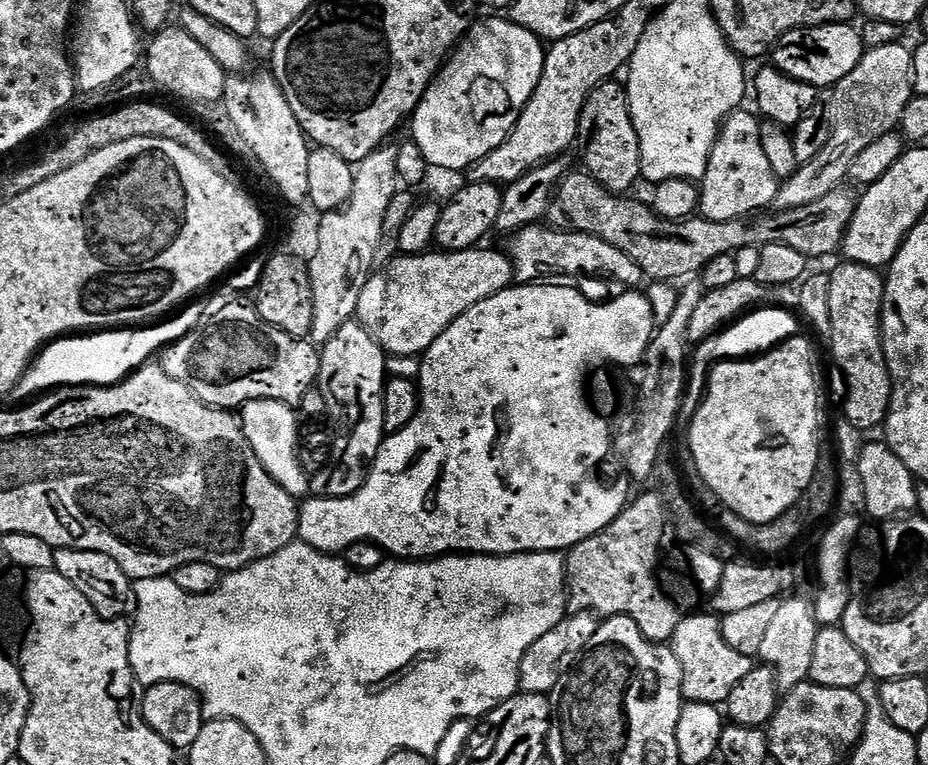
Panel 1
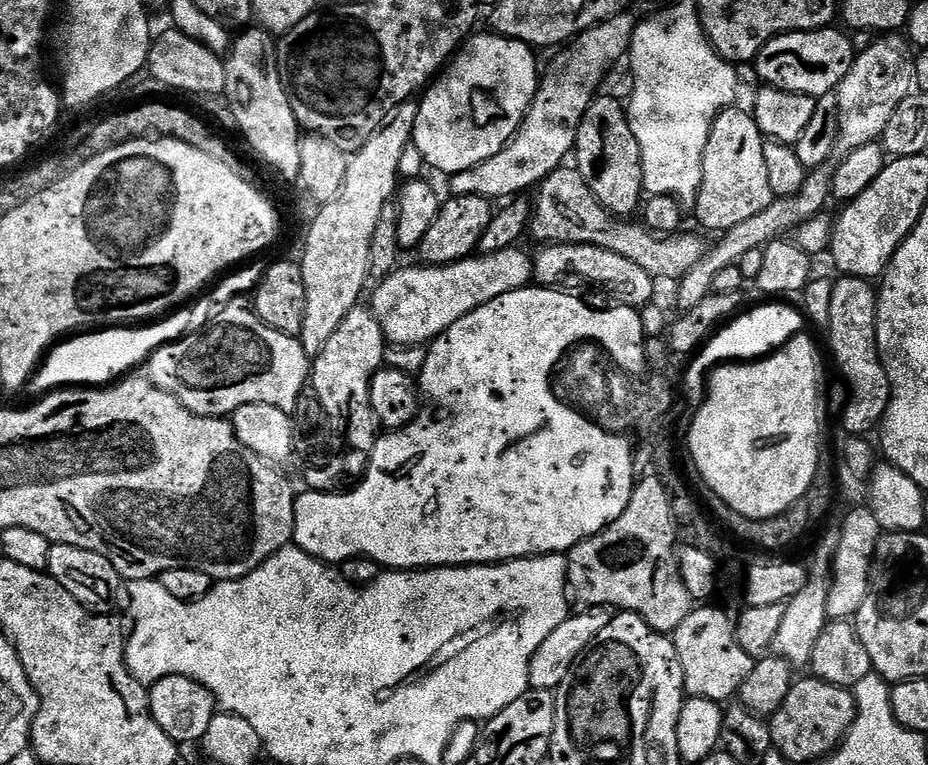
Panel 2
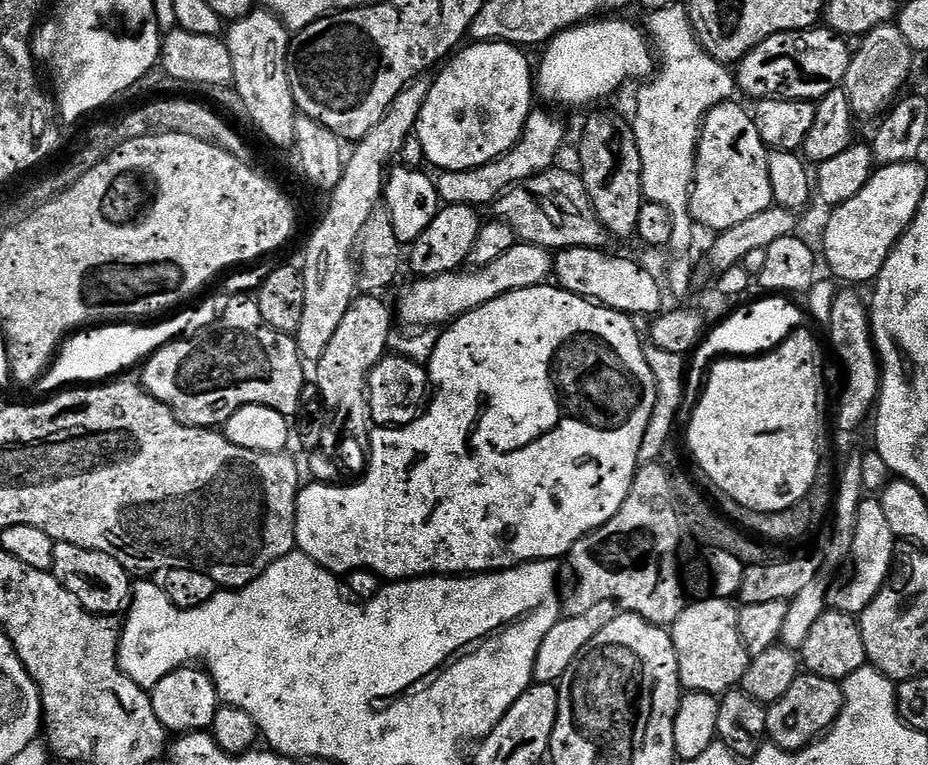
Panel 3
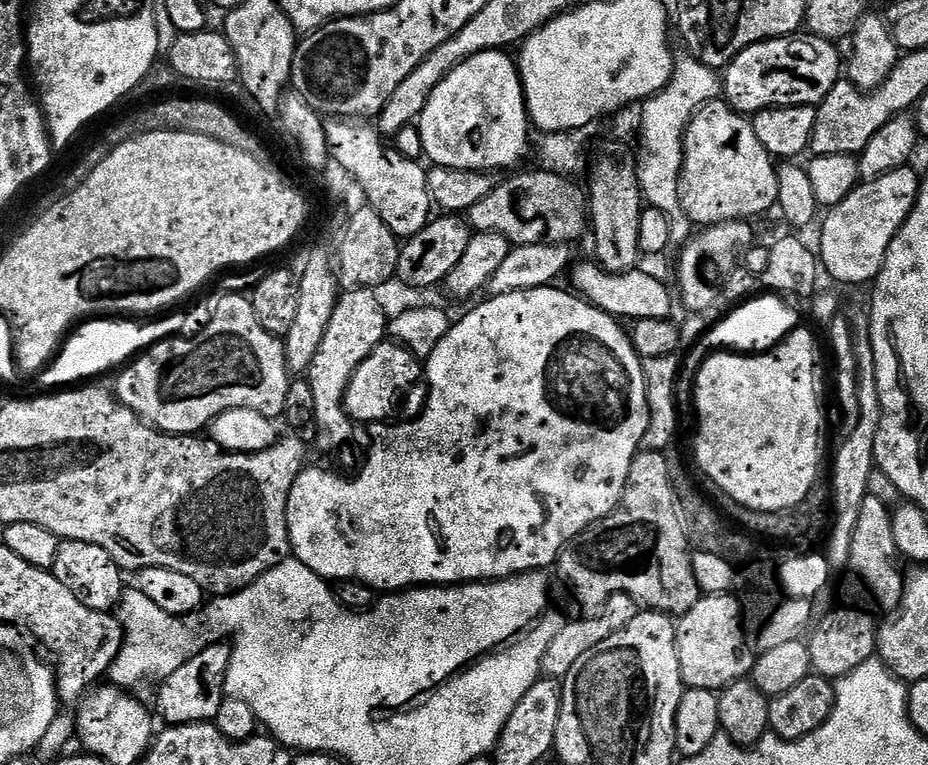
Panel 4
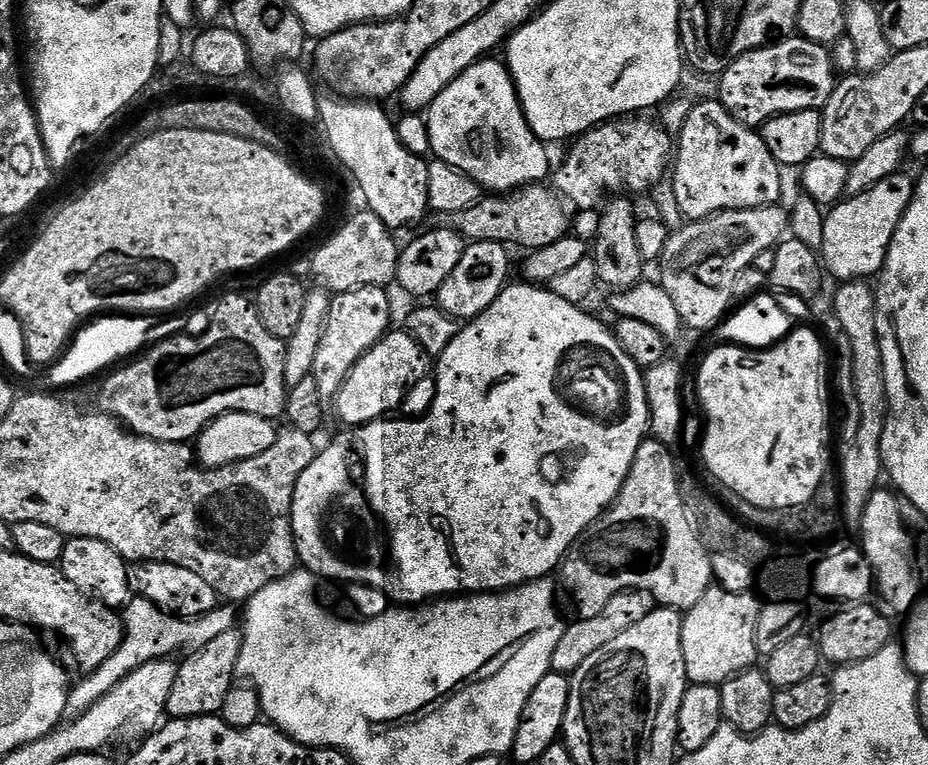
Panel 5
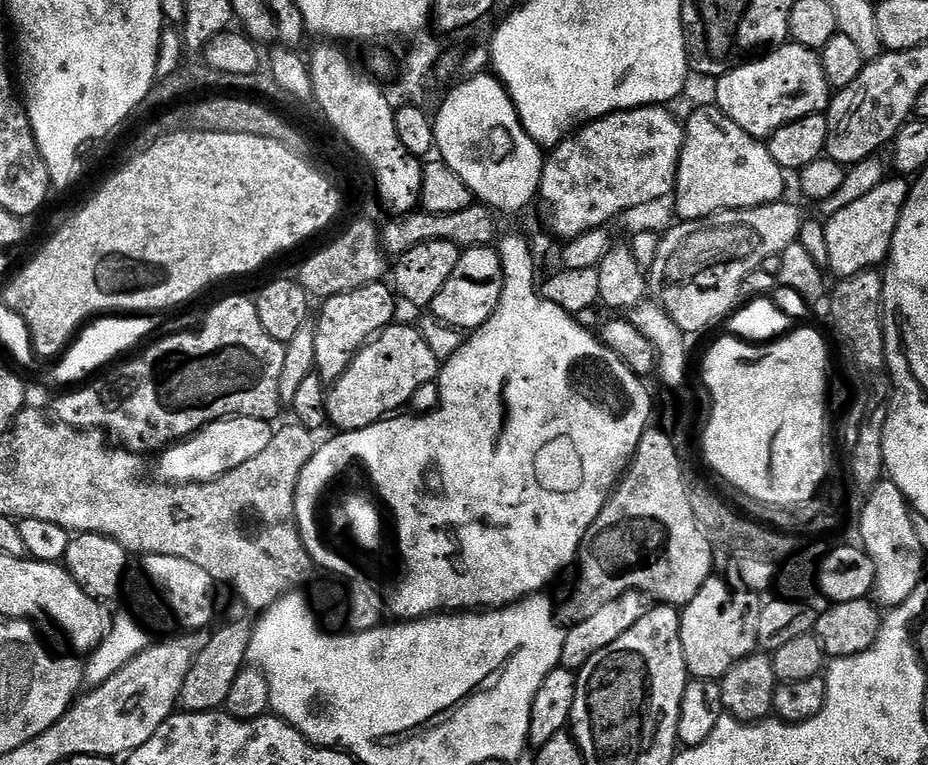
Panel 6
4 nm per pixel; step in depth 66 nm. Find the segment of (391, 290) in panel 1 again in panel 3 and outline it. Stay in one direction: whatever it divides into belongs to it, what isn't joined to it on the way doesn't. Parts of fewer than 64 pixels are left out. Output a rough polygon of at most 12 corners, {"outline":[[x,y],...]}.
{"outline":[[517,242],[485,268],[413,279],[399,323],[444,326],[553,275],[547,248]]}

